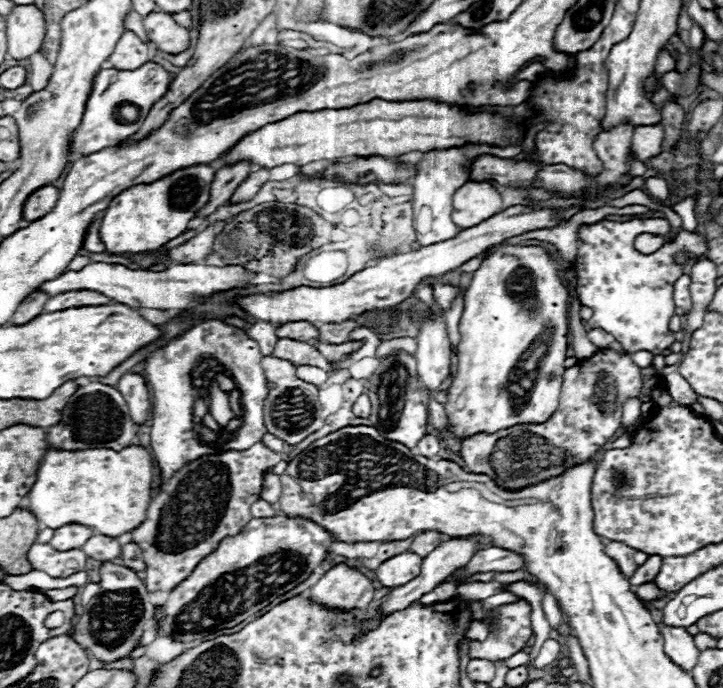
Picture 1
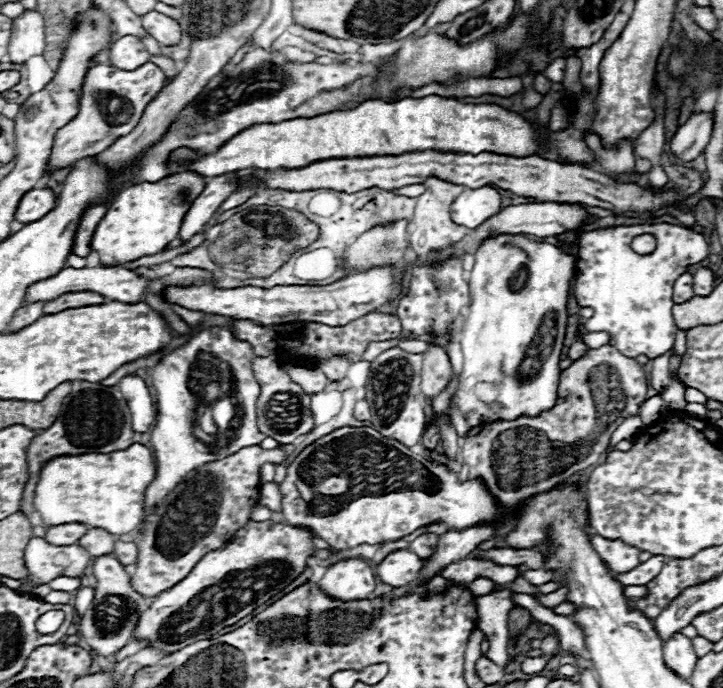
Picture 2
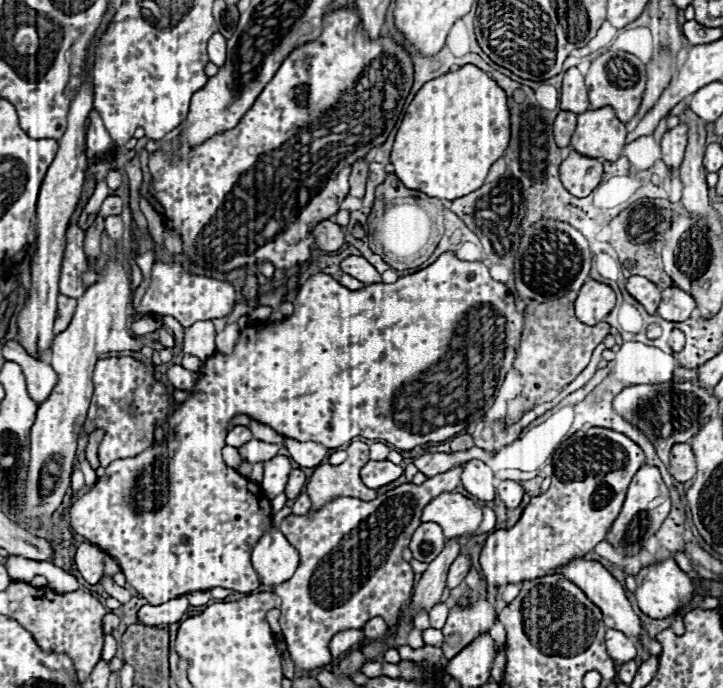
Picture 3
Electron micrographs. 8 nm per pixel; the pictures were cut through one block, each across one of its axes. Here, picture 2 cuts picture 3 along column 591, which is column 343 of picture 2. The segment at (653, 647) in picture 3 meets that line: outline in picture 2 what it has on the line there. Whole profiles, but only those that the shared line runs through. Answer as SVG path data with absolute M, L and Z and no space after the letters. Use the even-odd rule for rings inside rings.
M348 558L332 564L318 584L334 598L358 600L376 588L376 574L368 560Z

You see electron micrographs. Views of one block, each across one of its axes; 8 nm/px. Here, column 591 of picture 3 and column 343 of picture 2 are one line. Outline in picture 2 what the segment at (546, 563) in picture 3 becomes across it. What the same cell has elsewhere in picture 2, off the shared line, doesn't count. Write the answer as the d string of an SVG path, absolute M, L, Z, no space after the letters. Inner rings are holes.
M344 426L306 446L288 466L280 494L284 518L328 542L330 552L398 540L438 520L462 530L498 514L480 480L460 484L454 472L432 466L420 454L394 438L384 438L374 428Z

